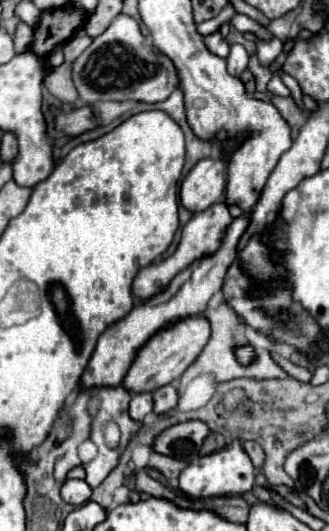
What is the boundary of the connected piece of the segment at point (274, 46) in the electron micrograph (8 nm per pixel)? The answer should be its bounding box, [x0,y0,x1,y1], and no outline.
[244,33,282,66]

